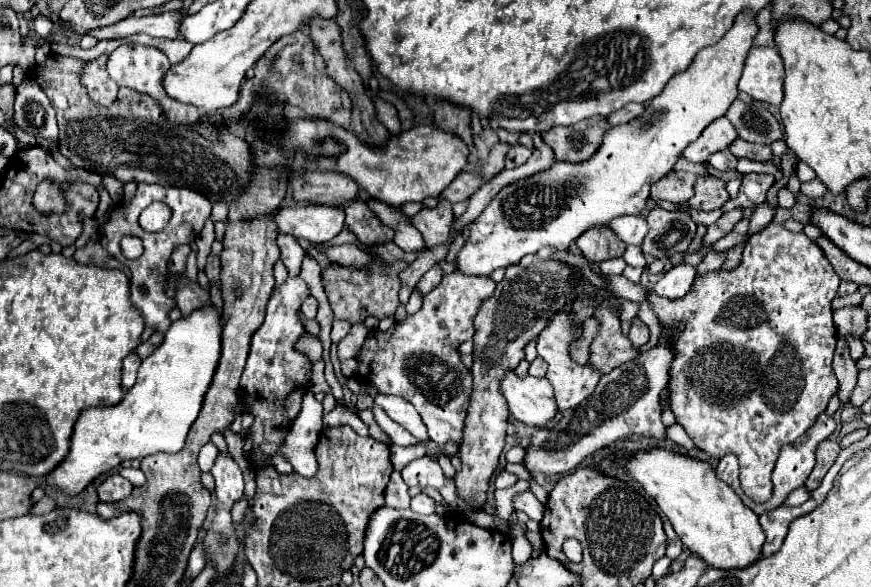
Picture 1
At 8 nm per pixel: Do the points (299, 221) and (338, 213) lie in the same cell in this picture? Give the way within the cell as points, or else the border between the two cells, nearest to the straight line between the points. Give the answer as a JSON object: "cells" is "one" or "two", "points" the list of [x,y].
{"cells":"one","points":[[318,217]]}

